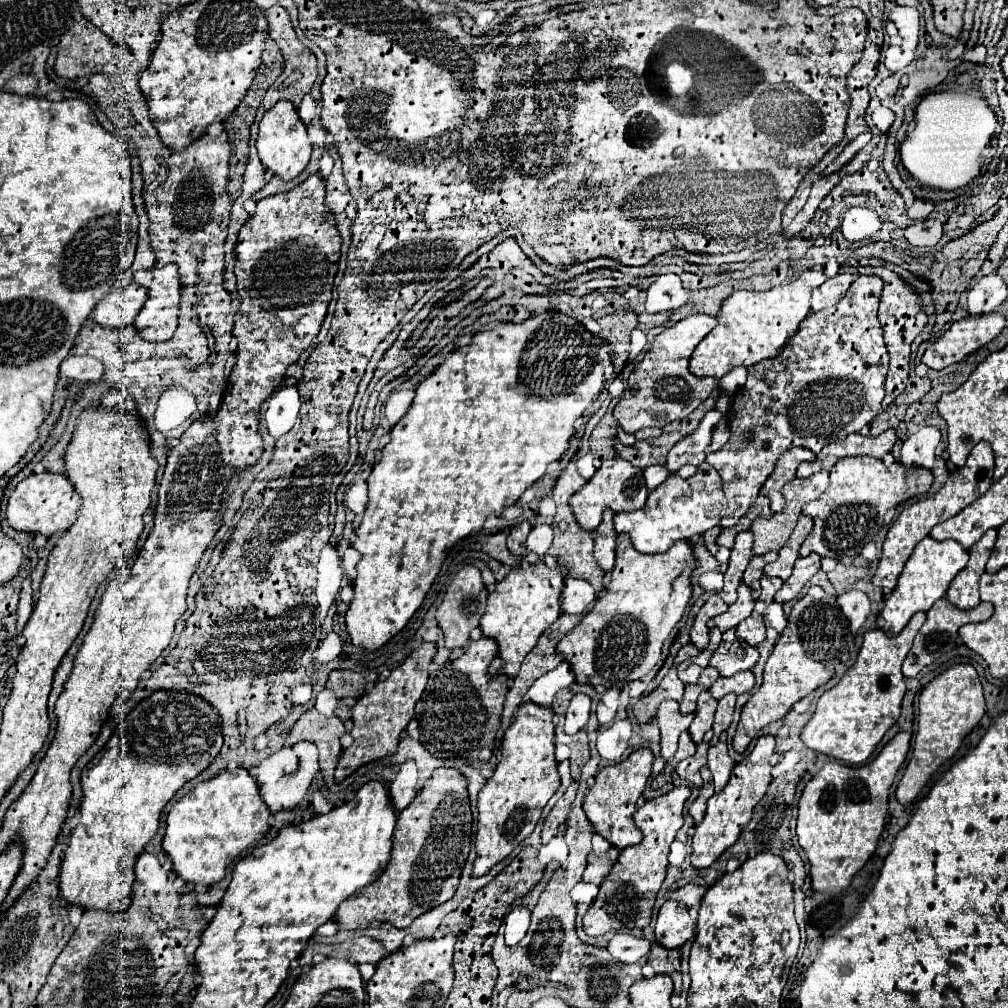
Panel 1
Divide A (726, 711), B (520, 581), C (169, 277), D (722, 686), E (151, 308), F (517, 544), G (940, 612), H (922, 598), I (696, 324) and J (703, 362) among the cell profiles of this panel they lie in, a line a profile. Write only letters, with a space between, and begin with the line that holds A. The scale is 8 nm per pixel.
A
B
C E
D
F
G
H
I
J

